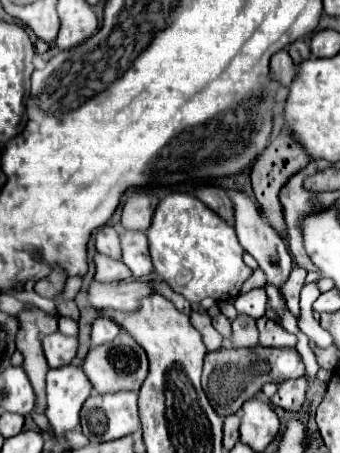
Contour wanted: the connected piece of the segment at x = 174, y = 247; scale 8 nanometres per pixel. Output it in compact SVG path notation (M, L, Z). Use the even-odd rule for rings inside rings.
M188 193L166 195L156 207L152 225L146 231L146 235L148 235L150 257L152 257L156 275L162 281L166 281L176 293L184 295L190 303L200 303L206 297L210 297L214 301L224 301L224 299L236 297L240 293L242 283L252 275L252 269L248 265L244 265L244 261L242 261L244 249L236 239L236 231L194 195L188 195Z

